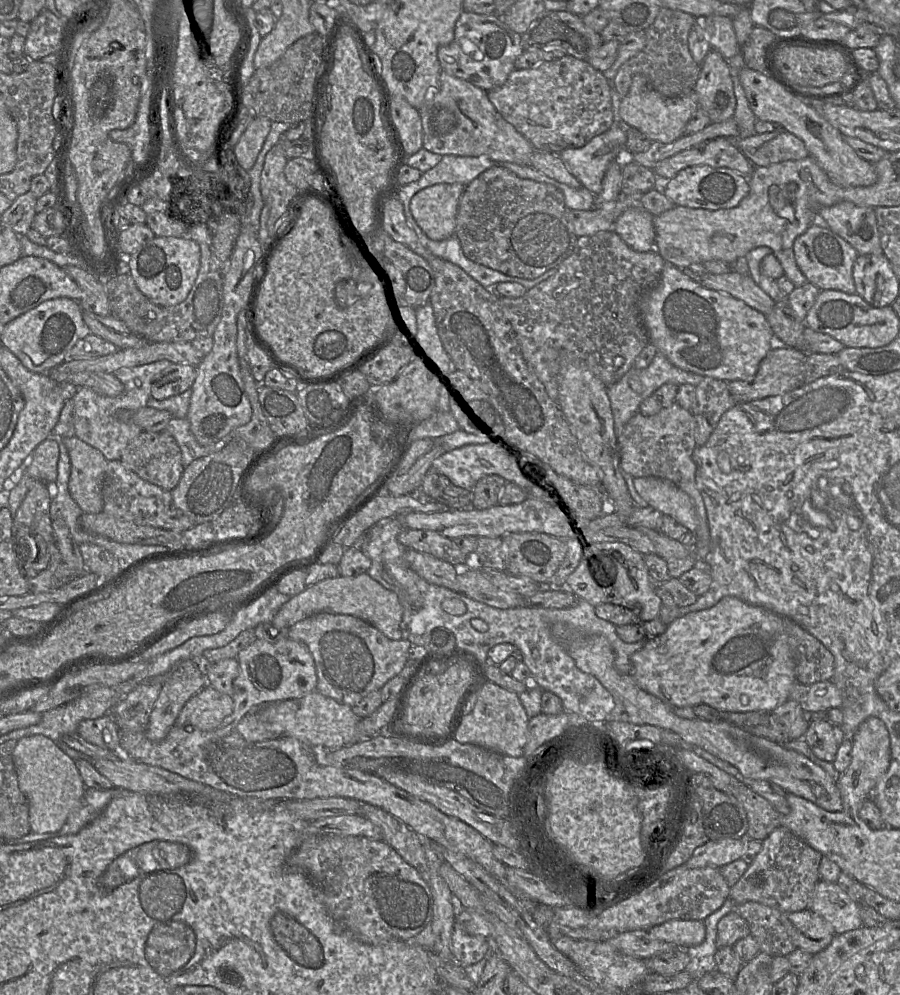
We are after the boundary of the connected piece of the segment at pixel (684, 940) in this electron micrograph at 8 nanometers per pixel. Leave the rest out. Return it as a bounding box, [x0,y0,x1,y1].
[648,919,706,948]

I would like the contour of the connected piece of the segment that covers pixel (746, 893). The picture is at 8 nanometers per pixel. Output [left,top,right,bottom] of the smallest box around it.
[729,826,822,913]

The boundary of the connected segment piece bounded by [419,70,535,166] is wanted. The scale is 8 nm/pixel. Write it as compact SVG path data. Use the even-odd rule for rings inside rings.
M441 71L438 93L419 109L423 129L423 148L440 155L487 155L495 162L529 166L535 151L532 144L507 122L488 98L488 91L471 82Z

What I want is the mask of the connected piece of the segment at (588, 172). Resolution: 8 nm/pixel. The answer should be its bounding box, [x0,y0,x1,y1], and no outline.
[558,123,627,196]

